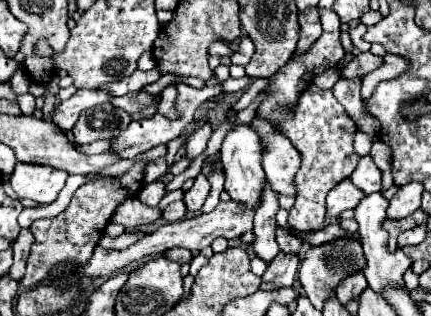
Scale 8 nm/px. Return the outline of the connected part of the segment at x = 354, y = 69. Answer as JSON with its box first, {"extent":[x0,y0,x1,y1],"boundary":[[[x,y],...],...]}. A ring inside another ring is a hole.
{"extent":[343,51,383,77],"boundary":[[[371,51],[359,53],[353,57],[353,61],[343,69],[343,77],[365,77],[367,73],[375,71],[383,65],[383,57],[373,55]]]}

